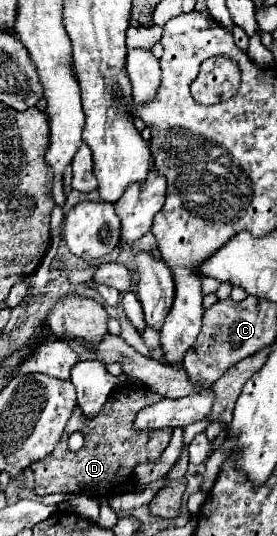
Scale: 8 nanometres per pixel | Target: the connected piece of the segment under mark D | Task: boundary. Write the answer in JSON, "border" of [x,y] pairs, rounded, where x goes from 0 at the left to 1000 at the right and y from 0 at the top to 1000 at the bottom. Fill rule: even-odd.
{"border":[[[451,716],[401,731],[372,765],[329,784],[314,784],[278,757],[264,765],[264,776],[242,787],[242,799],[199,843],[112,869],[126,884],[126,922],[170,925],[199,918],[242,918],[242,922],[314,922],[314,925],[365,929],[365,925],[401,925],[415,914],[444,907],[466,907],[480,873],[509,862],[567,858],[617,821],[625,806],[610,799],[545,802],[545,806],[495,806],[480,799],[480,784],[495,769],[552,750],[574,750],[581,743],[588,739],[545,731],[531,720]],[[264,806],[292,806],[307,817],[292,840],[278,843],[249,840],[249,813]]]}

